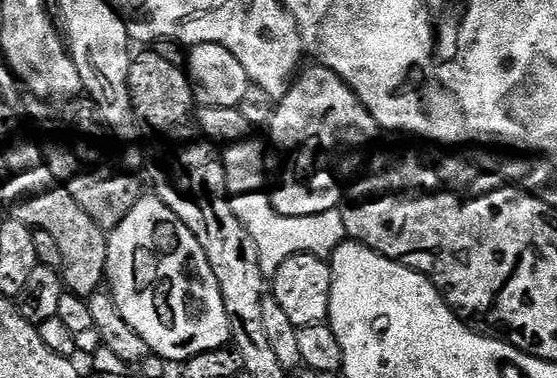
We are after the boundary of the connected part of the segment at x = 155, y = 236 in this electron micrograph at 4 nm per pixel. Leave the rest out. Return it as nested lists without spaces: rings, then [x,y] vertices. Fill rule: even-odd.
[[[145,195],[122,218],[117,228],[108,232],[108,270],[107,283],[122,318],[146,342],[149,353],[156,353],[167,362],[183,362],[194,354],[206,350],[223,348],[230,340],[230,326],[226,318],[226,306],[222,306],[222,290],[210,262],[198,246],[198,238],[186,230],[186,226],[155,195]]]

